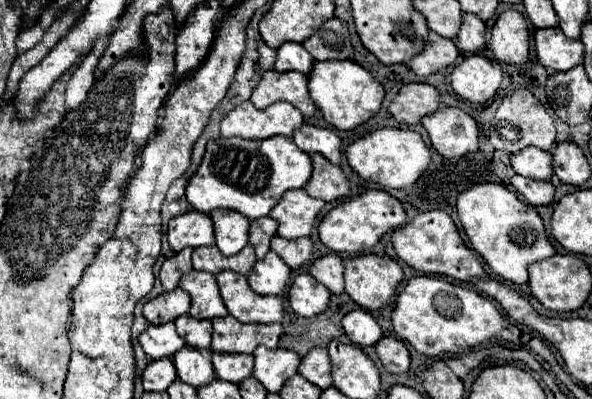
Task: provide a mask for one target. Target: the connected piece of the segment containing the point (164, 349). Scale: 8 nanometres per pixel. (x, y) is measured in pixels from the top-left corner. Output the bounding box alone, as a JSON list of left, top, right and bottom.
[138,322,186,360]

